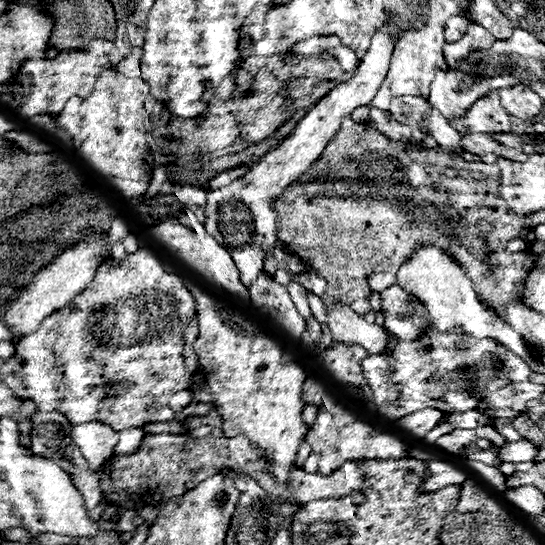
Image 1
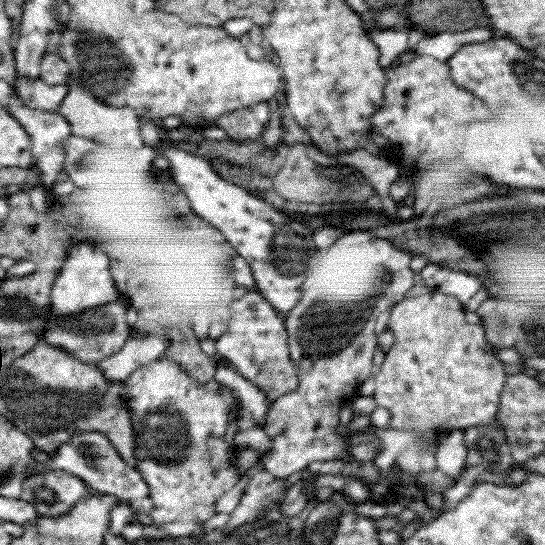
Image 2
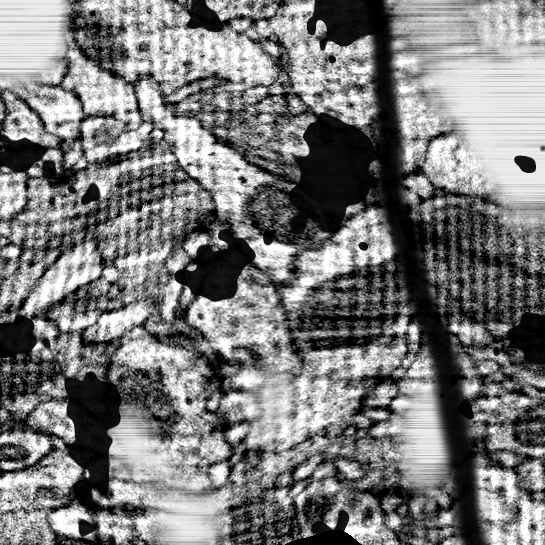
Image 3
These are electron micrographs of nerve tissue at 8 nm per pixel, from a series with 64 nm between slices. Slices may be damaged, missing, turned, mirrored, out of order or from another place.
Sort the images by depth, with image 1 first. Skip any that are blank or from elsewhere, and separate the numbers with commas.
1, 3, 2

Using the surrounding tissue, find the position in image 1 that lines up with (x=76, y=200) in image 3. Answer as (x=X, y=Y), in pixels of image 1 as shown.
(x=448, y=189)

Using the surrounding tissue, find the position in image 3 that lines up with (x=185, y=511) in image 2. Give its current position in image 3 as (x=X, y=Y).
(x=172, y=476)

